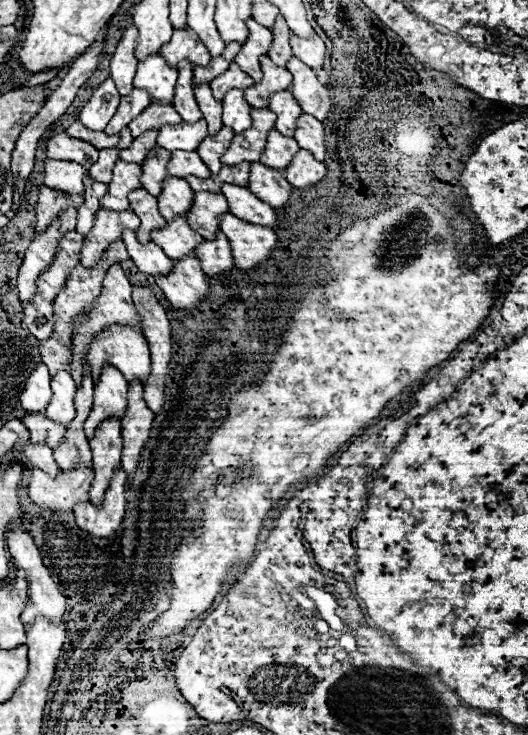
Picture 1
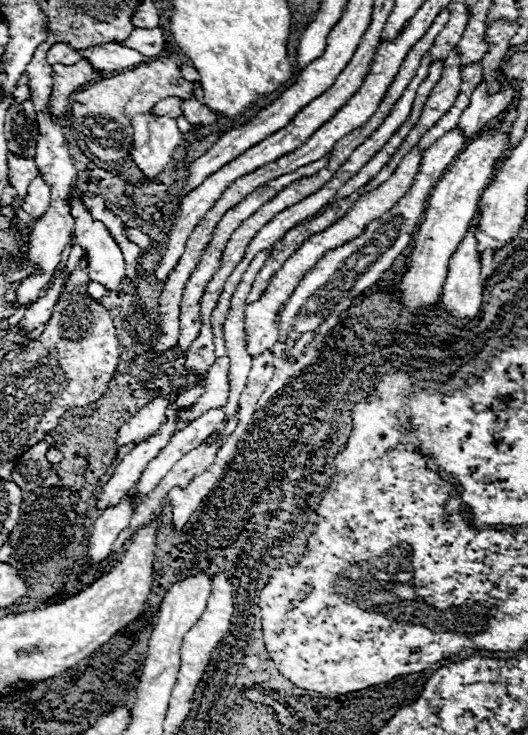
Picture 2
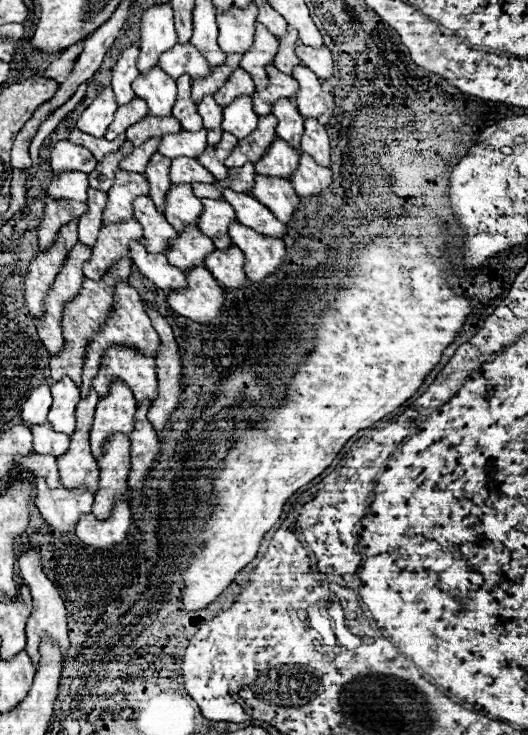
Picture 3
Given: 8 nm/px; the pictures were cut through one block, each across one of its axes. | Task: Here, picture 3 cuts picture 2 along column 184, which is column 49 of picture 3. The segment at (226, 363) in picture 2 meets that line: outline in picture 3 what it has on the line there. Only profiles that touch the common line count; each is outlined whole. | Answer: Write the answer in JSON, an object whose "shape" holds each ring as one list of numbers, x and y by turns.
{"shape":[[64,376,62,380,54,382,50,388,52,388,54,404,48,412,48,422,56,432,64,432,64,434,72,436,74,426,76,426,74,410,76,410,76,404,80,400,78,386,68,376]]}

